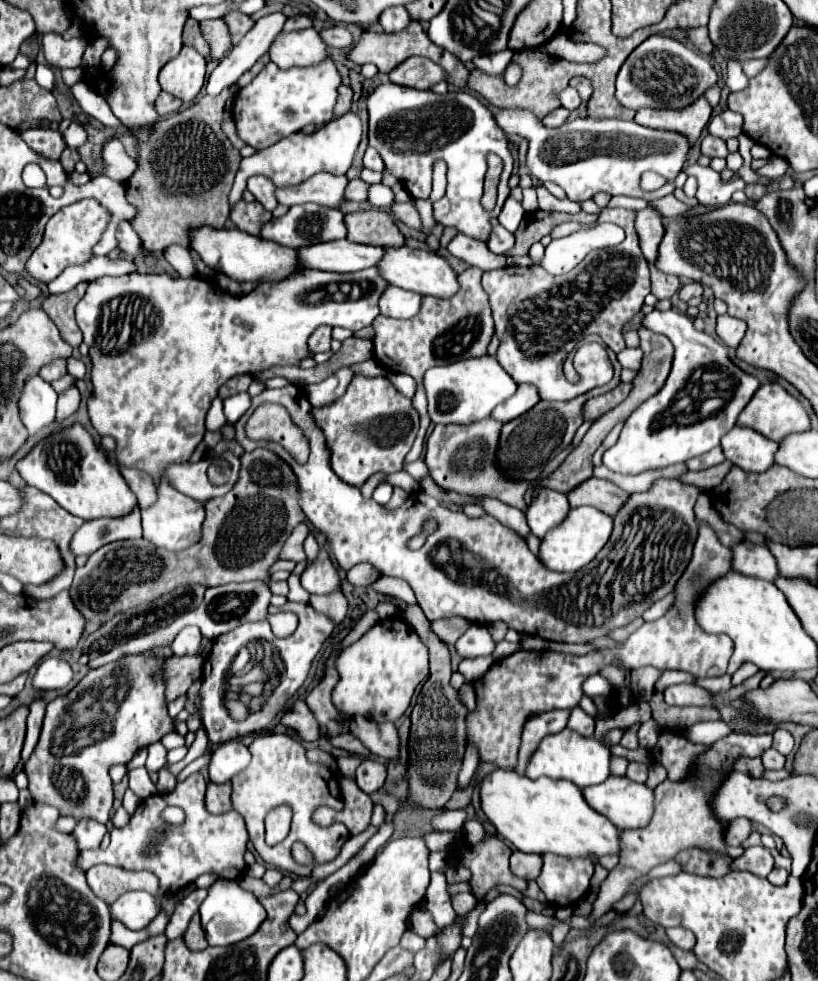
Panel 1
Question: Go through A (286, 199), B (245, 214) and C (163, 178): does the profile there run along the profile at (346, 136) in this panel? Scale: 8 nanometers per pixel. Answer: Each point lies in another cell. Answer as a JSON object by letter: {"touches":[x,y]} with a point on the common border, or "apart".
{"A":{"touches":[312,176]},"B":{"touches":[235,203]},"C":{"touches":[233,183]}}

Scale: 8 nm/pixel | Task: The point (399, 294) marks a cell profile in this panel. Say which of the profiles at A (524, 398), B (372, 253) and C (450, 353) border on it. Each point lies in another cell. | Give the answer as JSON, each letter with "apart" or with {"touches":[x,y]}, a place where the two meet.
{"A":"apart","B":"apart","C":{"touches":[405,319]}}

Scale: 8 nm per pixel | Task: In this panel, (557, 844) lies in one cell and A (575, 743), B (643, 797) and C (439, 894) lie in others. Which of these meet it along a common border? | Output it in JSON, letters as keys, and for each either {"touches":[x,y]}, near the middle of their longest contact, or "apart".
{"A":{"touches":[555,779]},"B":{"touches":[599,812]},"C":"apart"}

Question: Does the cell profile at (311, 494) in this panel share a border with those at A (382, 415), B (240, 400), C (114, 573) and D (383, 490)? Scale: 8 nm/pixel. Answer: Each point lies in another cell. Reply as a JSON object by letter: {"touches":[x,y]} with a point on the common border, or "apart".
{"A":{"touches":[328,453]},"B":{"touches":[245,412]},"C":{"touches":[293,472]},"D":{"touches":[376,502]}}

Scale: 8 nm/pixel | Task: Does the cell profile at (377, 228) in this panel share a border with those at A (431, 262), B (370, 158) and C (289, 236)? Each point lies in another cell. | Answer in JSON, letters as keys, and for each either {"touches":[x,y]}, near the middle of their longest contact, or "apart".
{"A":{"touches":[396,247]},"B":"apart","C":{"touches":[345,225]}}

